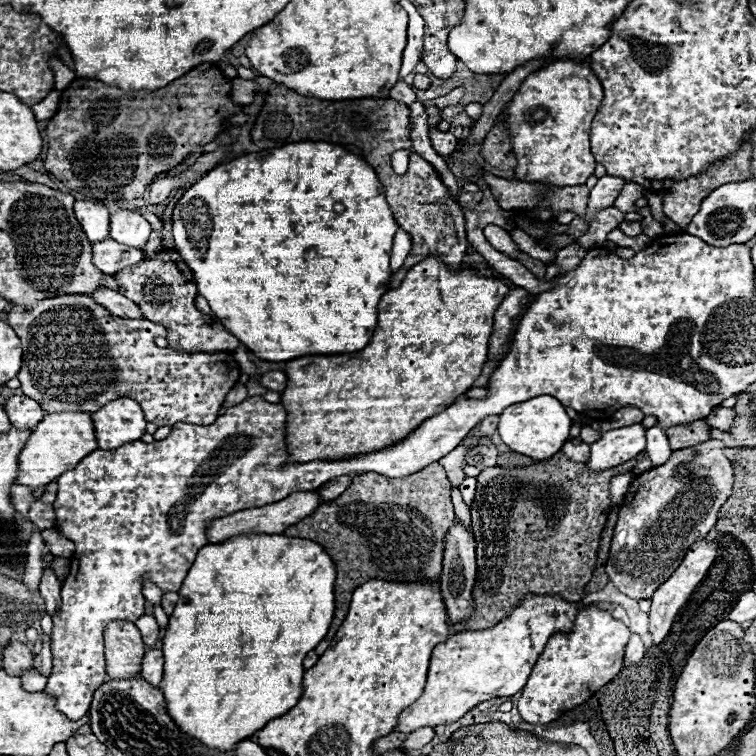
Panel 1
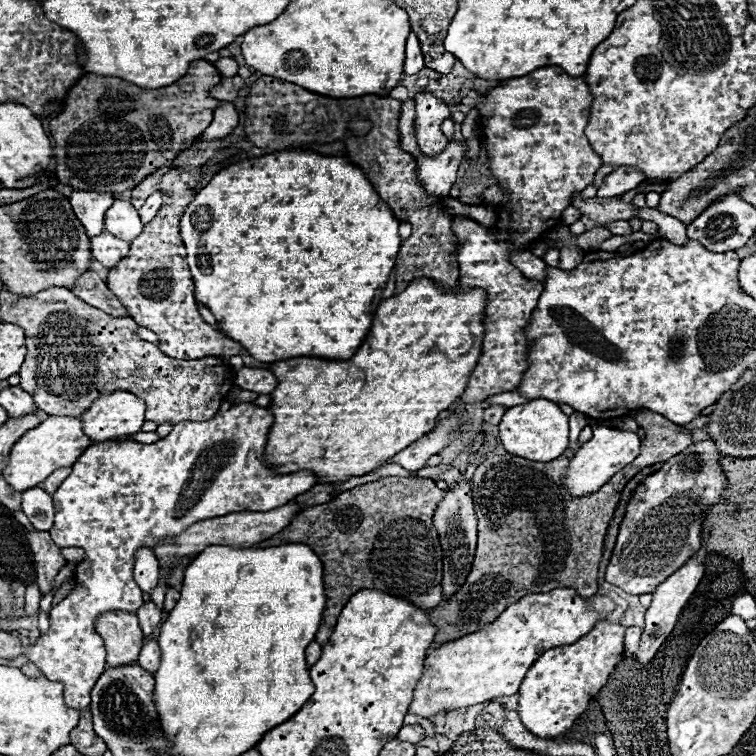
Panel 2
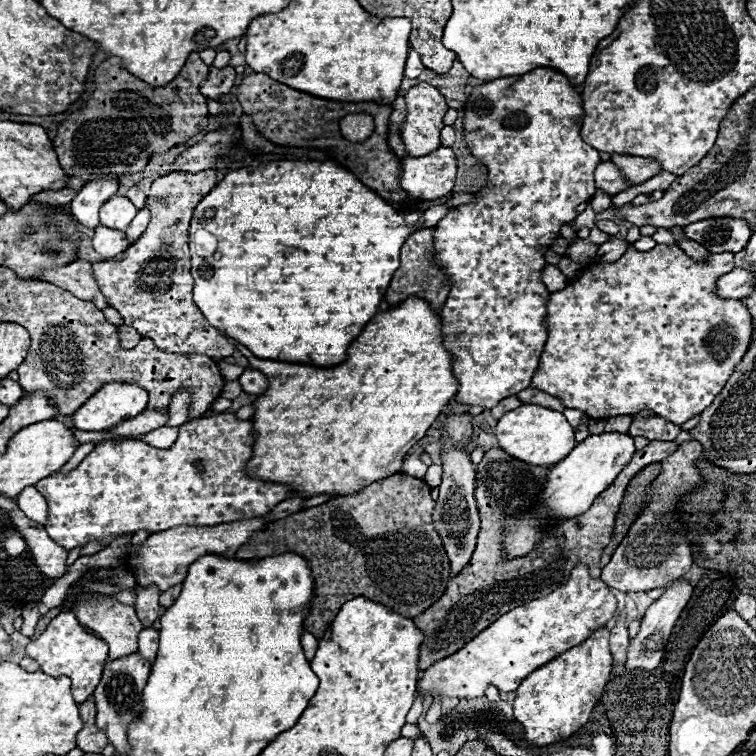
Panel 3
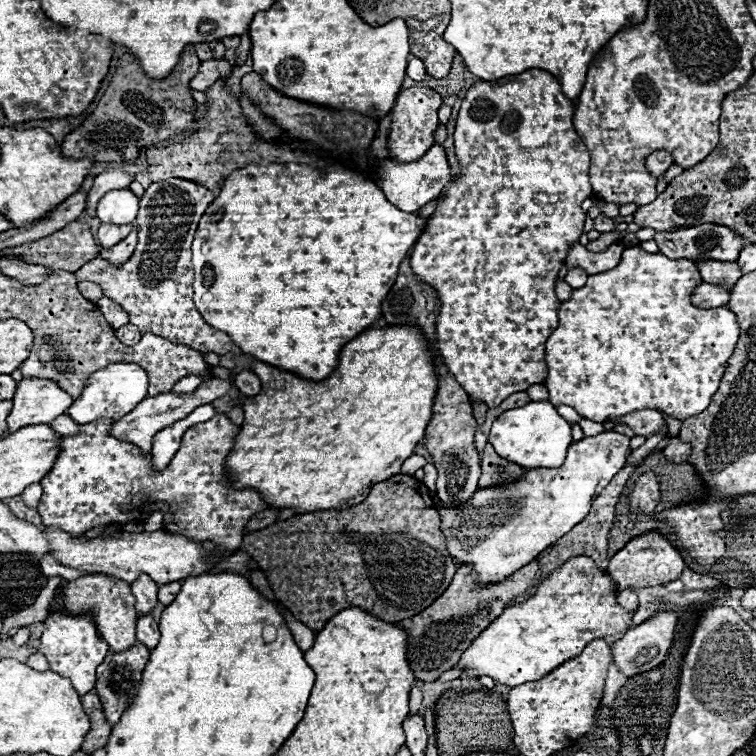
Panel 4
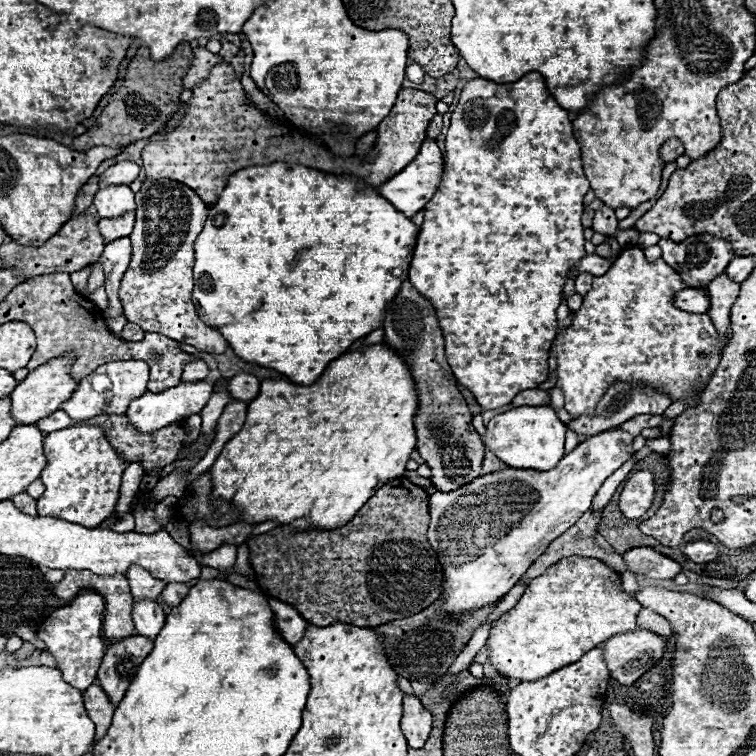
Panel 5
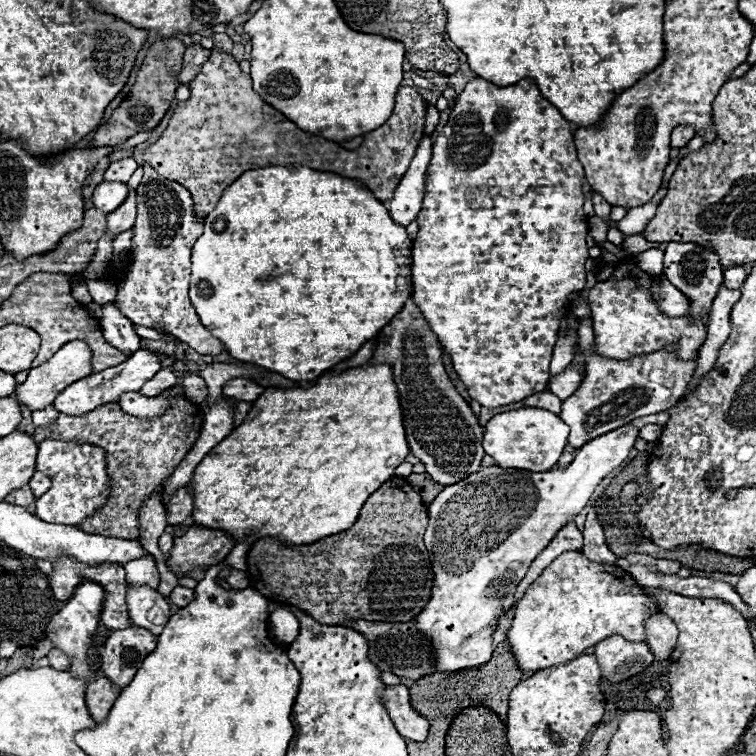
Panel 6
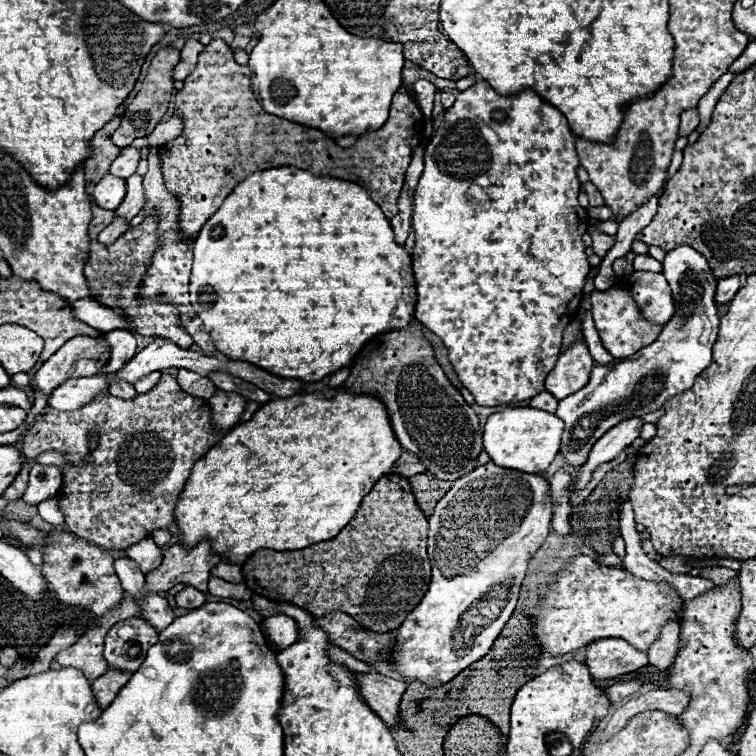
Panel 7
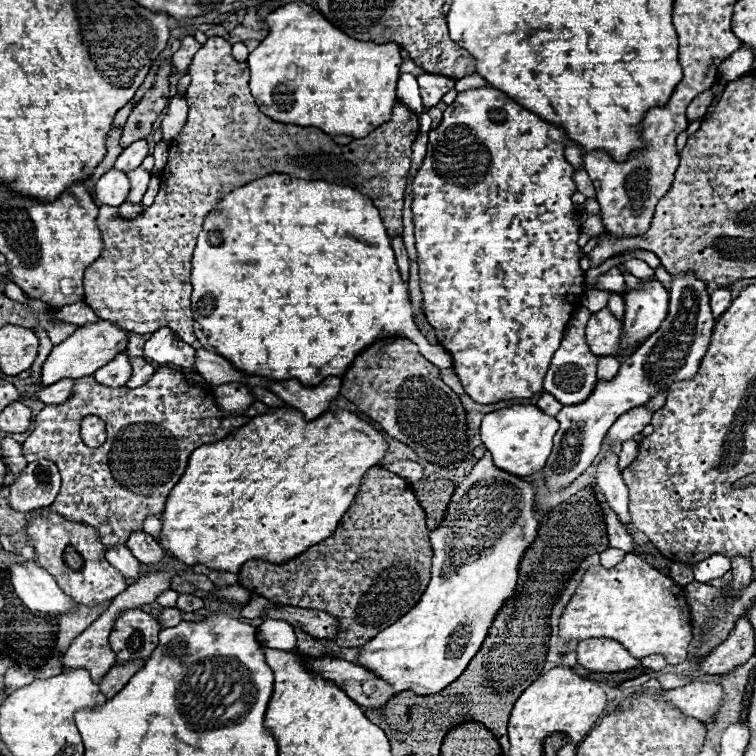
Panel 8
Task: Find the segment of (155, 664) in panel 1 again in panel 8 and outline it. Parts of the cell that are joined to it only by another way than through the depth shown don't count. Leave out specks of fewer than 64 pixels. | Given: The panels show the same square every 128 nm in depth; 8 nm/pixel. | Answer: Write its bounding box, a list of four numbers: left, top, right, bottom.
[106,544,184,628]

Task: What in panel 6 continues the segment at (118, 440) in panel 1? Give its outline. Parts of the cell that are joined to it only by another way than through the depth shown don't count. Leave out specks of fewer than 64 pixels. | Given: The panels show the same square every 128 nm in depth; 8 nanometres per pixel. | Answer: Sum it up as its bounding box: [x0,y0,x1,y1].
[52,350,164,416]

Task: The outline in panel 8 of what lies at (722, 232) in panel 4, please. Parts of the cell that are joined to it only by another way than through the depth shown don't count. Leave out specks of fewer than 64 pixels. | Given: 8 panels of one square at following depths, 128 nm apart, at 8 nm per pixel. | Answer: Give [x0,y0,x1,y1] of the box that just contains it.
[542,274,714,490]

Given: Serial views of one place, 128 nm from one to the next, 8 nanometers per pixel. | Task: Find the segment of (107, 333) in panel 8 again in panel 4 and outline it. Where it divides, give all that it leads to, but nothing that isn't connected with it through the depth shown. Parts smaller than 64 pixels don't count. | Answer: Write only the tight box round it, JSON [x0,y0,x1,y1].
[6,378,74,434]

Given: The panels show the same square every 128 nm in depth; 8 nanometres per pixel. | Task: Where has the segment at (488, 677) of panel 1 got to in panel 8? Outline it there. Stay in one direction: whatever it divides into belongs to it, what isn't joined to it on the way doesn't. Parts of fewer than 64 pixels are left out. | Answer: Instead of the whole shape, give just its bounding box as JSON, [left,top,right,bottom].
[560,552,692,664]

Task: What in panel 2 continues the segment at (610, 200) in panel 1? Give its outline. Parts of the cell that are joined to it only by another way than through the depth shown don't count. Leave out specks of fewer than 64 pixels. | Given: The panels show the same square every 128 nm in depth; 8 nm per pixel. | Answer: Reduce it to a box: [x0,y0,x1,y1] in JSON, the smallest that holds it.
[598,168,646,198]

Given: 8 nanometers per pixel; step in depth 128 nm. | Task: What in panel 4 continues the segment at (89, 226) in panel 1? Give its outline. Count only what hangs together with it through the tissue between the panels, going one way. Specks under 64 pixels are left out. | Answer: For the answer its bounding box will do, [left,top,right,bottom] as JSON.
[86,168,132,216]

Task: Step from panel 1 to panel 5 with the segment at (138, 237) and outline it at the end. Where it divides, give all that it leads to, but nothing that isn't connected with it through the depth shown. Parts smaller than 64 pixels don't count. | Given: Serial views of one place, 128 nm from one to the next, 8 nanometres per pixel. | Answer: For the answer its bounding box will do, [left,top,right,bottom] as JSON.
[94,184,136,218]

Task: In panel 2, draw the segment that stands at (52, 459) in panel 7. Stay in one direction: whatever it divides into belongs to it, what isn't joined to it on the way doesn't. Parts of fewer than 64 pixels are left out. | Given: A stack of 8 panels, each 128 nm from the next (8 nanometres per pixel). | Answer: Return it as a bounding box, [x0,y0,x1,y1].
[26,404,316,710]

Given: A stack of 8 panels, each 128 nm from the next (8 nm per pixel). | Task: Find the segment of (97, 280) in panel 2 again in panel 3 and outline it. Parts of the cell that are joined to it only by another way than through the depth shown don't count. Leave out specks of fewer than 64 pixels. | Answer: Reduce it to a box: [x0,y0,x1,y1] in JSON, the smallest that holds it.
[42,260,108,310]

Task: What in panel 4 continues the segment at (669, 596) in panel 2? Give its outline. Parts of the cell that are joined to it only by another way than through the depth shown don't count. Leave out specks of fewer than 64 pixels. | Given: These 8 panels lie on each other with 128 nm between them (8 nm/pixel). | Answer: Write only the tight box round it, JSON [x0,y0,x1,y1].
[610,612,676,676]

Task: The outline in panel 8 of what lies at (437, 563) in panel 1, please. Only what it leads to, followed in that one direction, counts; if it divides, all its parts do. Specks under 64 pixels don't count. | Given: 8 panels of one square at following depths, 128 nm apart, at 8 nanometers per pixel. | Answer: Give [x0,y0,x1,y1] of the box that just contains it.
[238,466,434,648]

